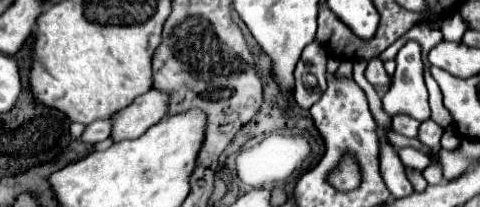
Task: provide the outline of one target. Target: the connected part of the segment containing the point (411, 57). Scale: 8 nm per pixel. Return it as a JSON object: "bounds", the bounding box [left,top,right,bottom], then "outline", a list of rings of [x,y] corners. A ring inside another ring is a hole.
{"bounds":[383,40,431,122],"outline":[[[407,40],[395,56],[396,70],[389,90],[383,96],[383,110],[389,116],[407,114],[419,122],[431,116],[427,88],[423,82],[421,46]]]}

